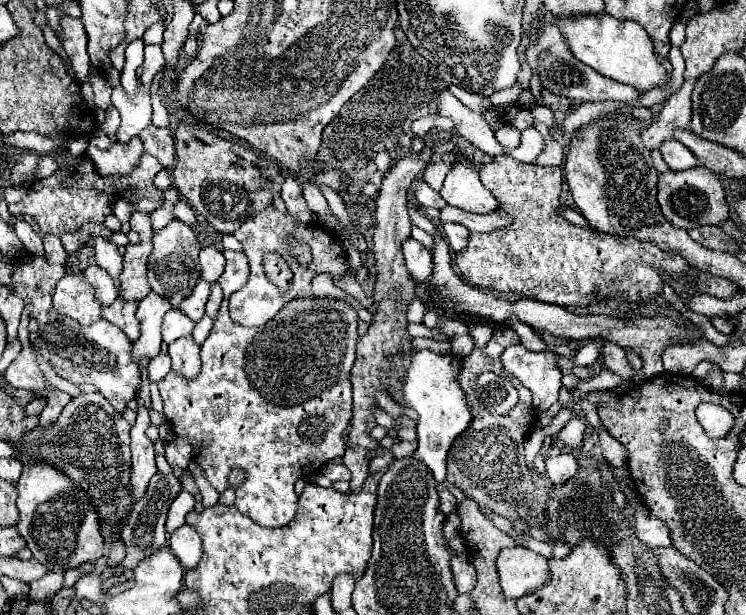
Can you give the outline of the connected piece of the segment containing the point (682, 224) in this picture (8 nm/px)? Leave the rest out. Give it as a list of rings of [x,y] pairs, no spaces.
[[[696,166],[692,170],[680,170],[680,172],[664,172],[658,176],[658,204],[664,214],[664,218],[674,226],[674,228],[684,228],[692,230],[696,226],[706,226],[706,224],[722,224],[730,218],[728,212],[728,202],[726,202],[726,192],[720,184],[720,178],[712,174],[704,166]]]

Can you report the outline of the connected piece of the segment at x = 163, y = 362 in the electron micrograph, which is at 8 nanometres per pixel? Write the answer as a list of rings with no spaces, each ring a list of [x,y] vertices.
[[[158,354],[152,360],[152,364],[148,364],[148,376],[152,382],[158,382],[160,378],[164,378],[168,370],[170,370],[170,356],[168,354]]]

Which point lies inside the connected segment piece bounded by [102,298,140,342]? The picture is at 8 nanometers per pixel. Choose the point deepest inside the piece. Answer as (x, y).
(121, 313)

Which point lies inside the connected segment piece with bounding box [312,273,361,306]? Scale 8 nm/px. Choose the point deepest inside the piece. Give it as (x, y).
(322, 285)

